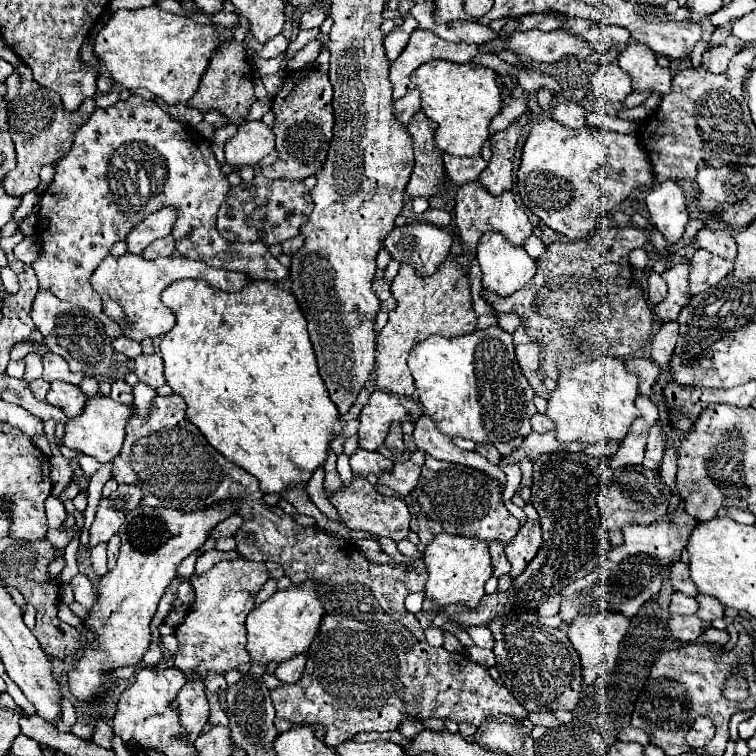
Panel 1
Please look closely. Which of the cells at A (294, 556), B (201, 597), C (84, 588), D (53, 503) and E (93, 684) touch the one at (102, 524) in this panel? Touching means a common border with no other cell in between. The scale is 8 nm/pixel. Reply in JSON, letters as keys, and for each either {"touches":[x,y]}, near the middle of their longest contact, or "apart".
{"A":{"touches":[137,485]},"B":"apart","C":"apart","D":"apart","E":{"touches":[126,515]}}

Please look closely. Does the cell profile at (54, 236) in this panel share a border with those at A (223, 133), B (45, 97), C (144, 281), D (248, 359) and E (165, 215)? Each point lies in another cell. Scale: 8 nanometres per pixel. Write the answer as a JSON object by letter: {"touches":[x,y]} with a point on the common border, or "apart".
{"A":{"touches":[213,152]},"B":{"touches":[74,135]},"C":{"touches":[100,297]},"D":{"touches":[264,278]},"E":{"touches":[153,212]}}

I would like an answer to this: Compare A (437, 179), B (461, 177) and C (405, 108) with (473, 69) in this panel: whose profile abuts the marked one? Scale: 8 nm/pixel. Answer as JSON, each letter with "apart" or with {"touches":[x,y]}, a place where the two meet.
{"A":{"touches":[434,131]},"B":{"touches":[461,156]},"C":{"touches":[420,97]}}

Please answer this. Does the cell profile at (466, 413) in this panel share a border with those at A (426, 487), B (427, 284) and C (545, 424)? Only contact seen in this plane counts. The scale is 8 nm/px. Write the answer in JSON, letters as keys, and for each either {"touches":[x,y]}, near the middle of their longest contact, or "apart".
{"A":"apart","B":{"touches":[422,340]},"C":{"touches":[530,421]}}

